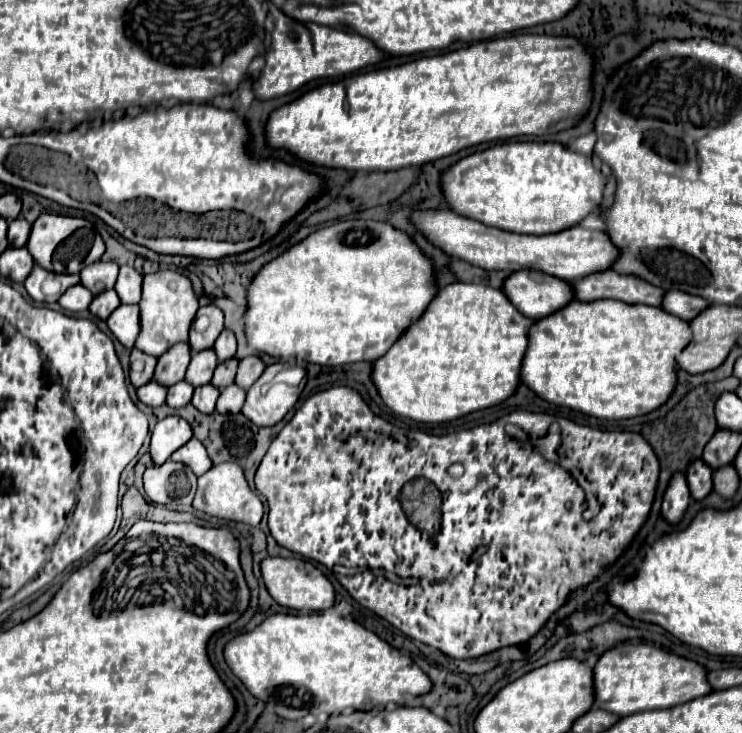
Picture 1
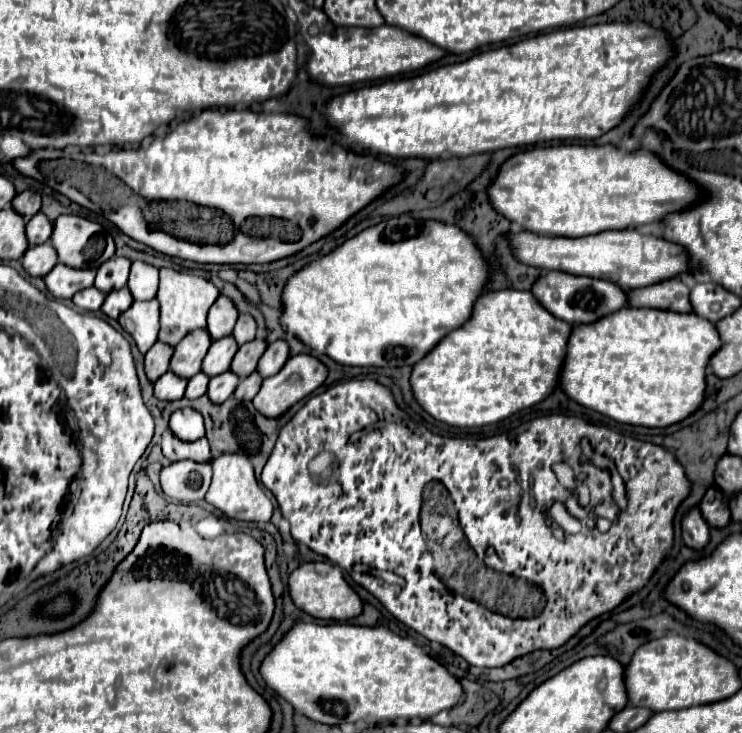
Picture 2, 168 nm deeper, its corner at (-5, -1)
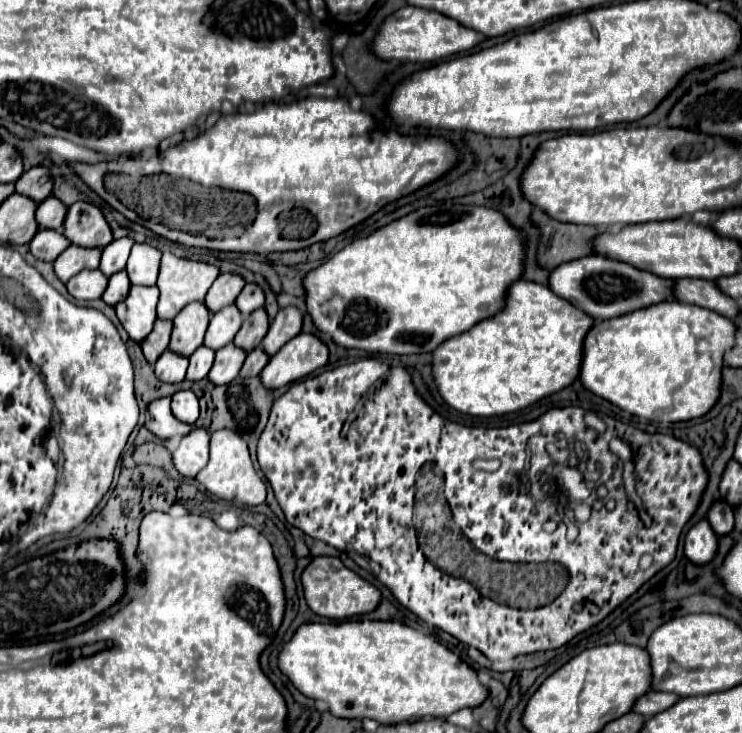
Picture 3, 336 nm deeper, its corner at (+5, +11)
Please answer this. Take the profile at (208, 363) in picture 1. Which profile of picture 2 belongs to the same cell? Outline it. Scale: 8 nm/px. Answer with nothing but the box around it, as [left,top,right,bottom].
[202,336,238,376]

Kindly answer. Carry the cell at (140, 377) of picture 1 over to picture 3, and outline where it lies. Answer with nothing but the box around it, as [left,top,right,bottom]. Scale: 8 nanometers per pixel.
[140,320,172,364]

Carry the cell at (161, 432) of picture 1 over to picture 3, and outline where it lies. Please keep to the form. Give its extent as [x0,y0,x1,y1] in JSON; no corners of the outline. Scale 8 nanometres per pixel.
[172,390,198,424]

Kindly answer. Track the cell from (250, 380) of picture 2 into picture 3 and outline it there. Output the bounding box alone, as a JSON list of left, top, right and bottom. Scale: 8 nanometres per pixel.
[240,348,268,378]

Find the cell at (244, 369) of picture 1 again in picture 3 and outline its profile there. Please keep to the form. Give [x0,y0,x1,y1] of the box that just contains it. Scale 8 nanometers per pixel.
[260,306,302,356]

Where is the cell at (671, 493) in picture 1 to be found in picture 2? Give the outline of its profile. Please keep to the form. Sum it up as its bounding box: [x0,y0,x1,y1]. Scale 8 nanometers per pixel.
[682,510,710,550]

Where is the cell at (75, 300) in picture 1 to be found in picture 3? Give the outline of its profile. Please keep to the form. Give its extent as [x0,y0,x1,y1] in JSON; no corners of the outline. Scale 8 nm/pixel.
[66,270,108,300]

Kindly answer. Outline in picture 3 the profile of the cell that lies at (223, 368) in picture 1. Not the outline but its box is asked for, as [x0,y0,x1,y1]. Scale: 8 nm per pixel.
[234,308,268,352]

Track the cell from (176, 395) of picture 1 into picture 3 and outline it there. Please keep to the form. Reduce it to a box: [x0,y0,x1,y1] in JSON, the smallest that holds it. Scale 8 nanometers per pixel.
[186,346,214,380]

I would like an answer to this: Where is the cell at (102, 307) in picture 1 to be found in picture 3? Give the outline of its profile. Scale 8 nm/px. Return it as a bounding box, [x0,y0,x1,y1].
[102,270,130,306]

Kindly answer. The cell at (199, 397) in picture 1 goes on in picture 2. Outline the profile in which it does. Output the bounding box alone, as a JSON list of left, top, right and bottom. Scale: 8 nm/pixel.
[206,370,240,404]

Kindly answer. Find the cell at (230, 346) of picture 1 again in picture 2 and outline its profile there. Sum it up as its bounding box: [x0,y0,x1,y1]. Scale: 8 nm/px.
[232,314,258,344]

